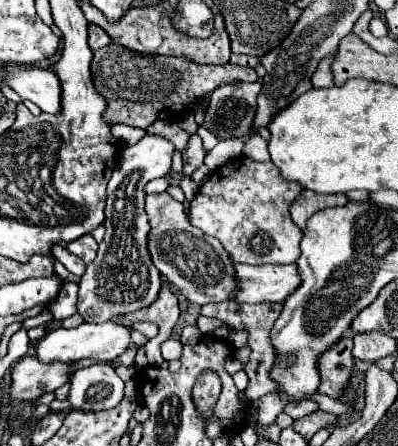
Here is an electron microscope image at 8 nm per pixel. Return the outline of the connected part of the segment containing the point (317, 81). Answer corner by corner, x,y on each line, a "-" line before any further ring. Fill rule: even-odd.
324,58
324,62
320,62
320,66
316,68
316,72
312,76
312,86
314,88
332,86
332,72
330,72
330,64
332,62
334,62
334,58

